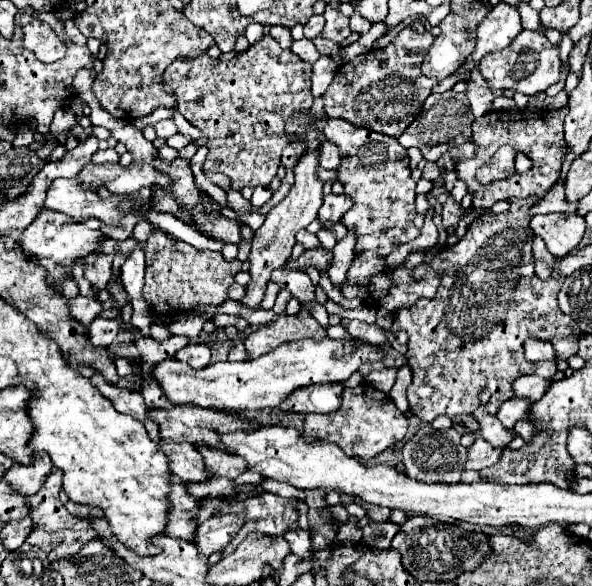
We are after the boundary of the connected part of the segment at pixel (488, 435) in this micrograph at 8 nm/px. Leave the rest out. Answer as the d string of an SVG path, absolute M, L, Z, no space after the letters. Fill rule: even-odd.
M482 392L482 394L480 394L481 406L474 412L474 416L472 416L472 418L478 422L478 432L476 432L476 436L488 440L494 448L504 448L504 446L510 444L512 434L500 424L500 420L498 420L496 416L486 414L484 405L489 399L490 393Z

